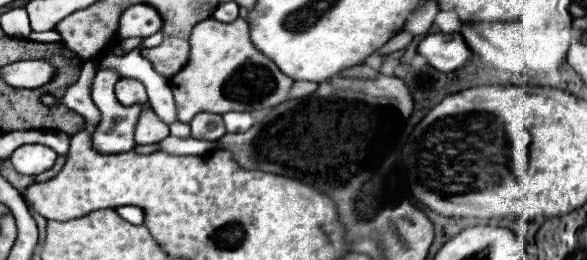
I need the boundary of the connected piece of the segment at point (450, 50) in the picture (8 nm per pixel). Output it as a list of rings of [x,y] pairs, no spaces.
[[[459,32],[453,34],[427,34],[419,42],[419,54],[427,58],[427,62],[439,72],[453,72],[465,66],[471,56],[471,50],[461,40]]]

